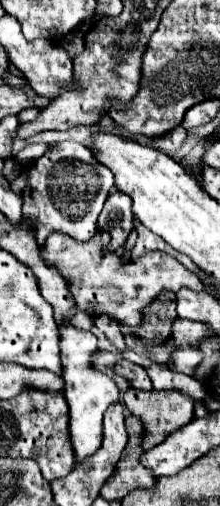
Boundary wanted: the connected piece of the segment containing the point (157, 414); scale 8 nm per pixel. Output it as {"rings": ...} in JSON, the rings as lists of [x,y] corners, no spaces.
{"rings":[[[129,388],[123,395],[123,403],[131,415],[139,417],[144,426],[143,448],[151,449],[165,441],[165,437],[177,427],[193,421],[193,399],[179,391],[161,393],[136,393]]]}

